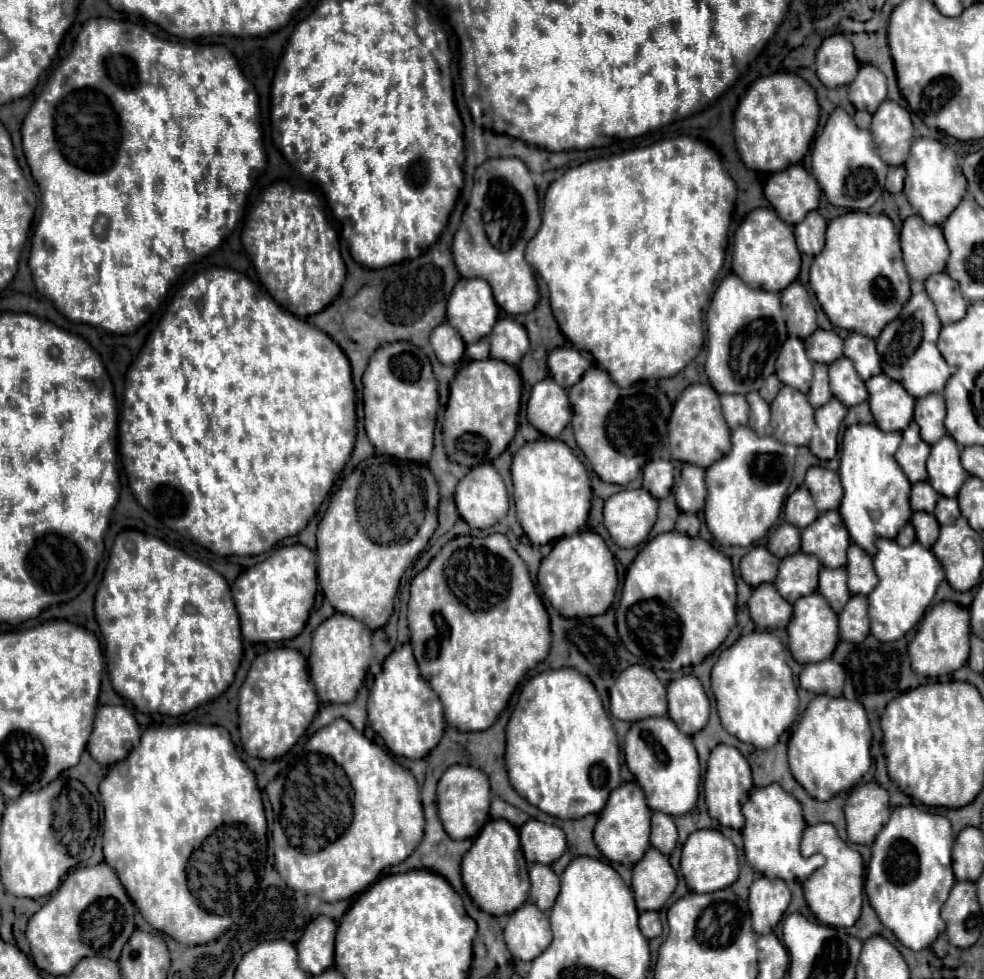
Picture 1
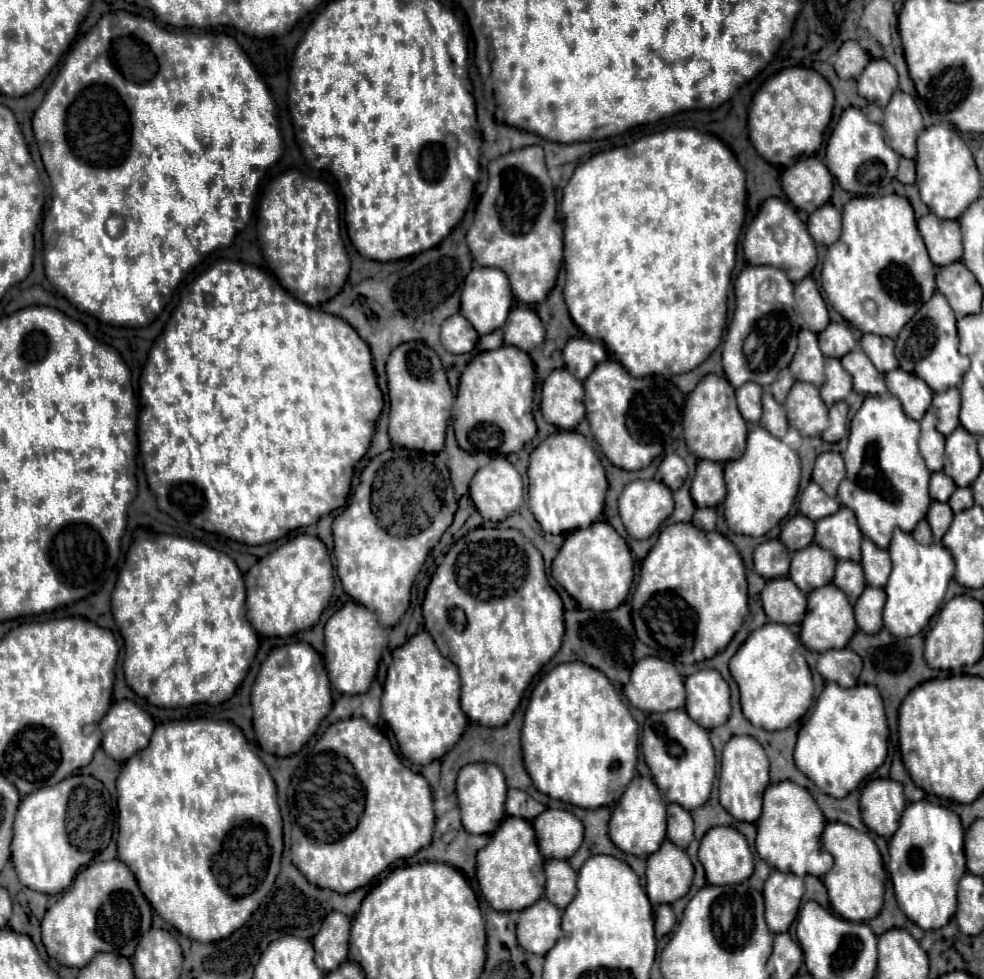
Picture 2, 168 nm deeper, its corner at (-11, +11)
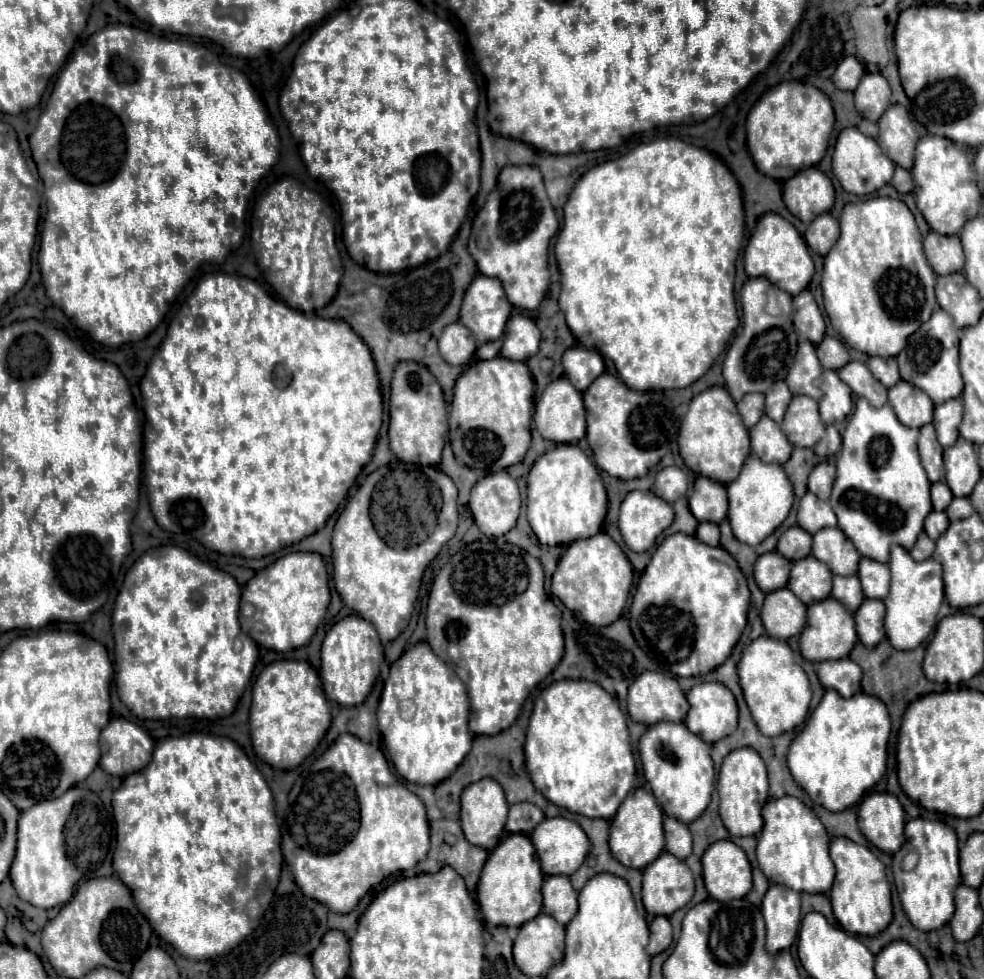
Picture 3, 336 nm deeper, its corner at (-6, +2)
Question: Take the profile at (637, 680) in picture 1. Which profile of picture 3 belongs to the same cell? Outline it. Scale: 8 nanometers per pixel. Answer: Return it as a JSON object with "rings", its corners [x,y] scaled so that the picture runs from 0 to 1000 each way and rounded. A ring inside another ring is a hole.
{"rings":[[[667,685],[652,687],[638,704],[638,730],[646,739],[667,741],[671,736],[695,736],[699,716],[685,692]]]}

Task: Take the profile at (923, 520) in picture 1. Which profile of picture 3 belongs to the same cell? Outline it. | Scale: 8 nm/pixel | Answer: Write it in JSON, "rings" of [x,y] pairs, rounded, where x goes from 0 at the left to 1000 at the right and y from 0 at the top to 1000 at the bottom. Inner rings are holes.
{"rings":[[[947,522],[943,528],[941,528],[941,534],[939,534],[939,542],[943,549],[947,549],[947,553],[951,553],[961,540],[963,540],[963,528],[961,524],[953,524],[953,522]]]}

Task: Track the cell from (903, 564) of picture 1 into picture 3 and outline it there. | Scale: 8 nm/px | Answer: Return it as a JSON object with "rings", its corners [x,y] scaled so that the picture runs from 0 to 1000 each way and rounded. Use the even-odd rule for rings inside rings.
{"rings":[[[909,557],[907,571],[902,577],[907,583],[907,596],[904,596],[904,610],[898,612],[900,649],[907,661],[911,663],[931,663],[949,645],[951,628],[959,614],[959,593],[955,589],[955,575],[951,575],[949,571],[933,575],[925,569],[925,565],[919,559]]]}

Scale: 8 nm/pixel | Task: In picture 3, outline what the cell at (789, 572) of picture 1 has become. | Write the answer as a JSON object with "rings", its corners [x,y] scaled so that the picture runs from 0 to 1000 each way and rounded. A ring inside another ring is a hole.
{"rings":[[[823,567],[805,577],[801,600],[805,602],[805,606],[809,606],[809,610],[813,610],[813,614],[825,618],[843,610],[846,585],[841,577],[829,573],[829,569]]]}

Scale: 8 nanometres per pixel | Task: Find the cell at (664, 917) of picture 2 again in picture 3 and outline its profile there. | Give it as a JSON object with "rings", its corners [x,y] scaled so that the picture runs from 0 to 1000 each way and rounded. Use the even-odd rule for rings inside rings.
{"rings":[[[667,937],[661,943],[661,963],[657,967],[657,973],[661,978],[677,971],[683,965],[683,945],[679,937]]]}

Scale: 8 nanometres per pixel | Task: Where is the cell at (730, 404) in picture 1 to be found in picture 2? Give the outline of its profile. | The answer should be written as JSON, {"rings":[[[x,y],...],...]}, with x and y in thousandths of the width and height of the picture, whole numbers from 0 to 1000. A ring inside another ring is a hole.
{"rings":[[[755,392],[747,398],[751,421],[759,431],[767,433],[773,427],[773,400],[775,396],[771,392]]]}

